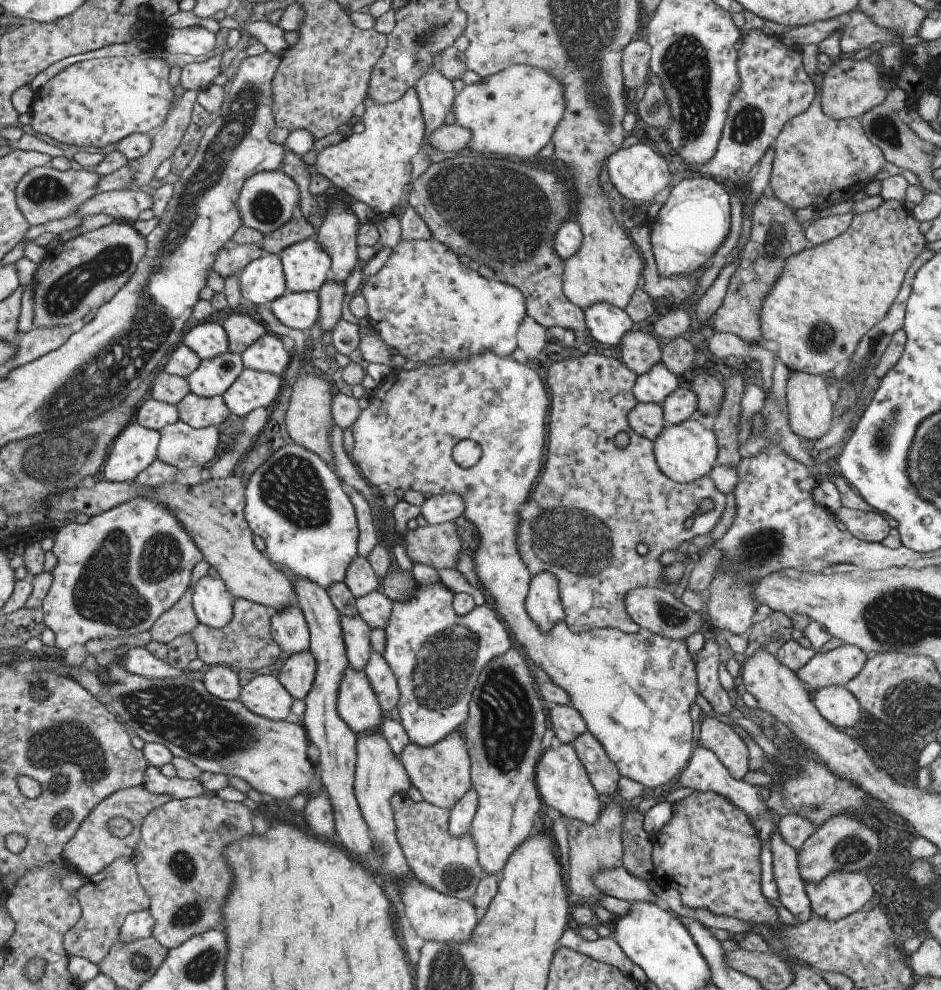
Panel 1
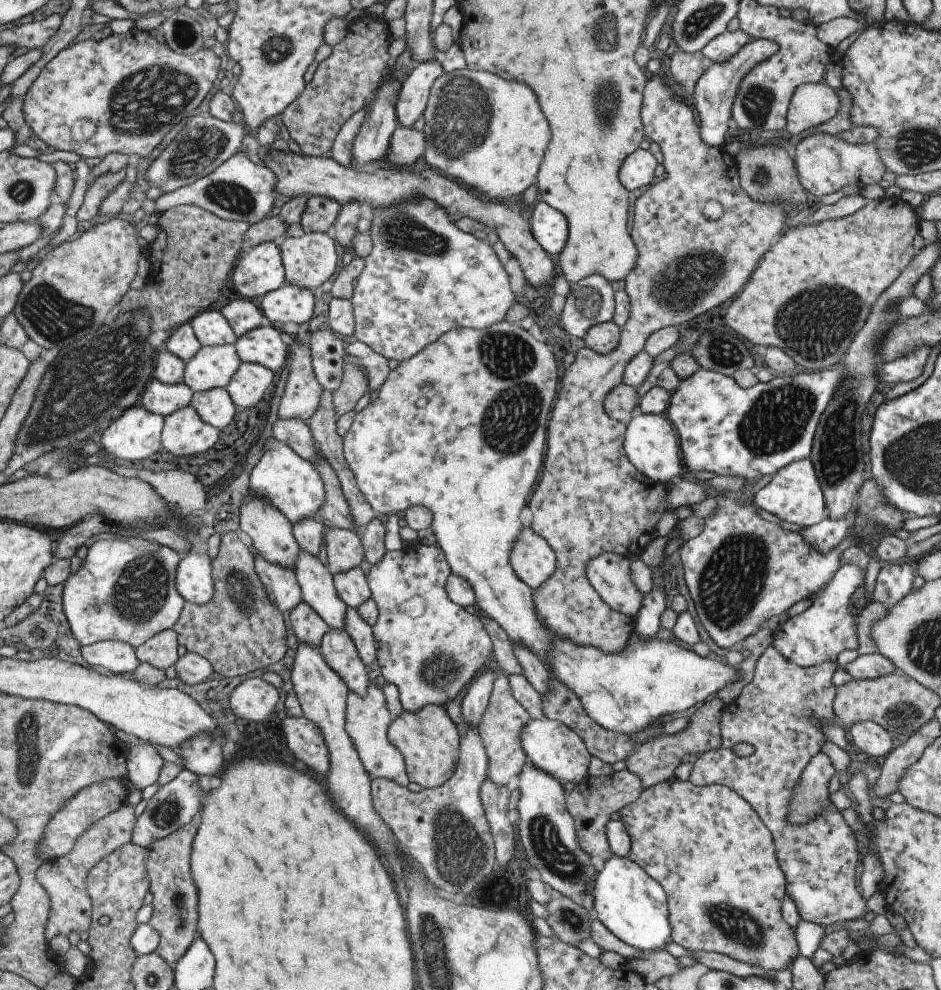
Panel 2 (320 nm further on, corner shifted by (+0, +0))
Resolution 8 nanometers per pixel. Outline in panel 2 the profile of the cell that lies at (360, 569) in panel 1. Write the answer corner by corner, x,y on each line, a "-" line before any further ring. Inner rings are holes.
326,526
322,538
331,574
357,567
363,560
362,541
351,529

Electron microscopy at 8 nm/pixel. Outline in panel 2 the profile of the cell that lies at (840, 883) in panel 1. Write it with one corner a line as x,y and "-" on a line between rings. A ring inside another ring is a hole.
769,645
757,658
751,680
741,688
737,698
725,703
722,708
719,723
720,746
715,750
701,753
693,762
688,777
695,786
725,785
749,803
770,832
774,855
785,879
786,897
796,906
801,920
827,929
835,922
863,919
867,912
865,900
857,892
854,884
855,867
859,861
854,834
843,820
840,810
831,802
825,811
821,811
803,824
790,823
786,821
786,816
787,804
794,794
794,787
800,779
800,774
811,757
827,742
817,721
840,725
832,711
836,686
832,683
831,677
836,667
837,664
829,661
814,667
800,667
784,659
-
739,742
749,743
749,746
753,746
753,752
746,757
737,757
731,748

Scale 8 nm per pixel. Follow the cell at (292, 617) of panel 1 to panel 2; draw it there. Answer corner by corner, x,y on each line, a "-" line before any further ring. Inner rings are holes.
252,549
254,567
267,598
282,613
290,611
300,600
300,588
297,586
293,569
267,562

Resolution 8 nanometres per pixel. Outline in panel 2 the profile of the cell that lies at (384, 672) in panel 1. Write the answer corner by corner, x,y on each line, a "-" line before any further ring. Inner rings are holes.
347,607
344,612
344,631
353,641
359,658
365,666
376,659
371,627
359,616
356,609

